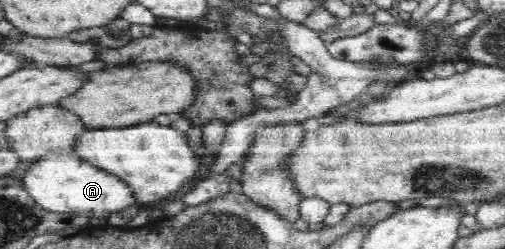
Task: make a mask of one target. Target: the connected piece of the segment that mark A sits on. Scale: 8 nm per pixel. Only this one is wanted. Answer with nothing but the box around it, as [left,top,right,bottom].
[21,155,139,218]

